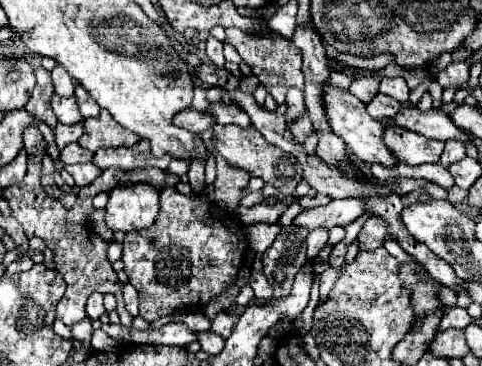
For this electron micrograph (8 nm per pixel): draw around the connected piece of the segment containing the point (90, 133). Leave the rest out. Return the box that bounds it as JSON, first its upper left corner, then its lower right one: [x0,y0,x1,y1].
[78,110,140,152]

